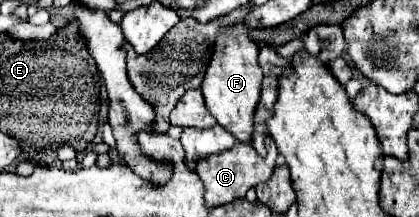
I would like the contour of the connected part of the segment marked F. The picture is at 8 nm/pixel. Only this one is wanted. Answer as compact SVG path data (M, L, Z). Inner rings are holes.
M243 22L223 26L217 34L211 62L207 66L207 74L201 86L209 112L215 116L215 120L223 128L227 128L241 142L251 140L253 112L255 112L255 106L259 102L259 92L261 92L263 72L259 68L257 54L259 54L259 46L251 40L249 28Z

